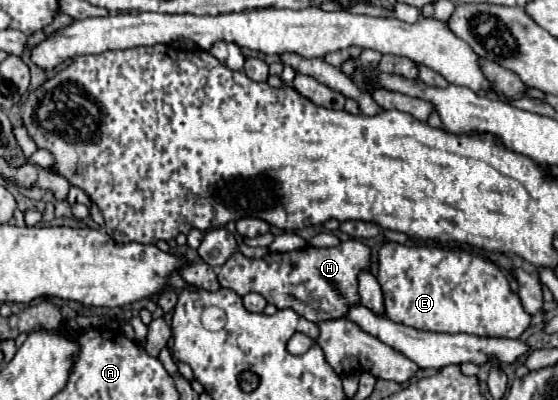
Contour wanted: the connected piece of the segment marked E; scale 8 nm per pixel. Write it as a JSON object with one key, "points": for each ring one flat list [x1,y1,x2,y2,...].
{"points":[[387,242,379,250,379,276,377,276,383,298,385,316,397,324,407,324,411,328,427,332,465,332,475,336,501,336,519,338,531,324,531,316,523,310,517,294,511,292,505,274,489,260,467,254,463,250,443,250,429,246,403,246,397,242]]}

